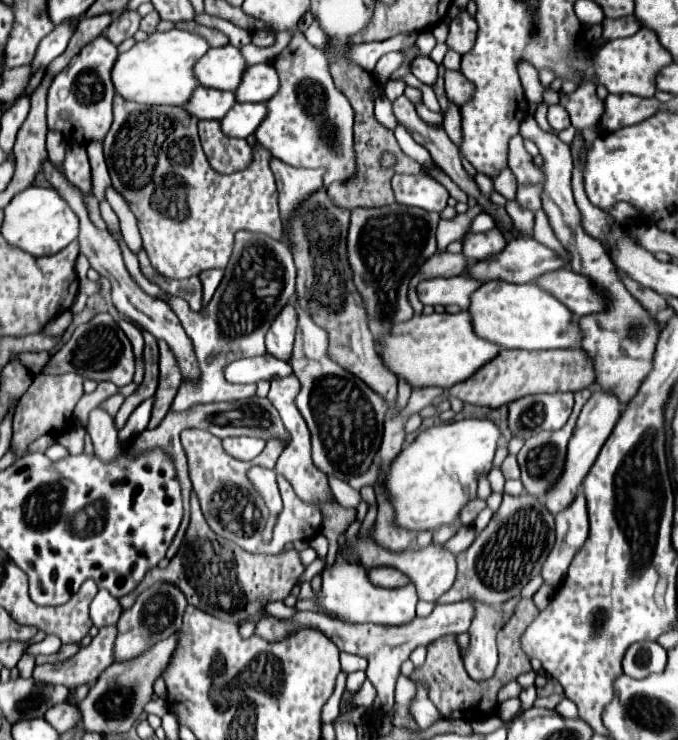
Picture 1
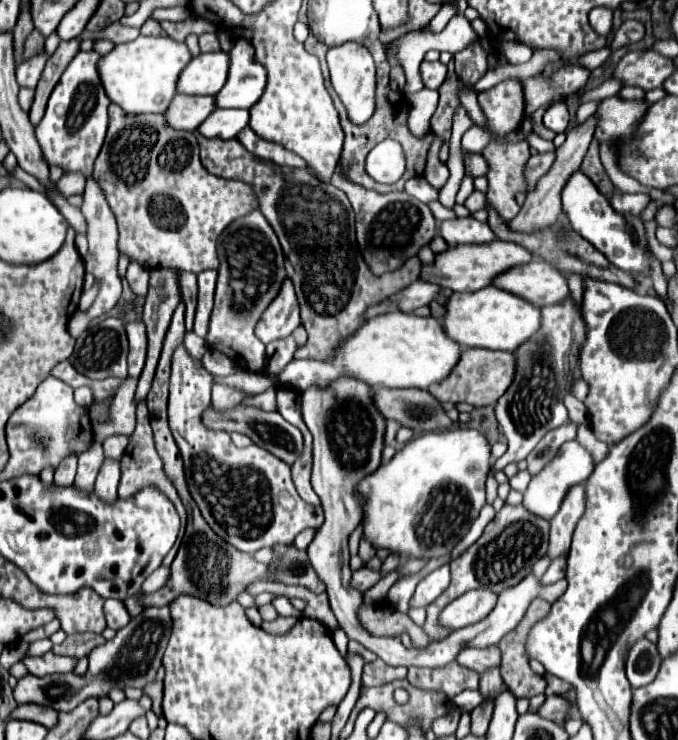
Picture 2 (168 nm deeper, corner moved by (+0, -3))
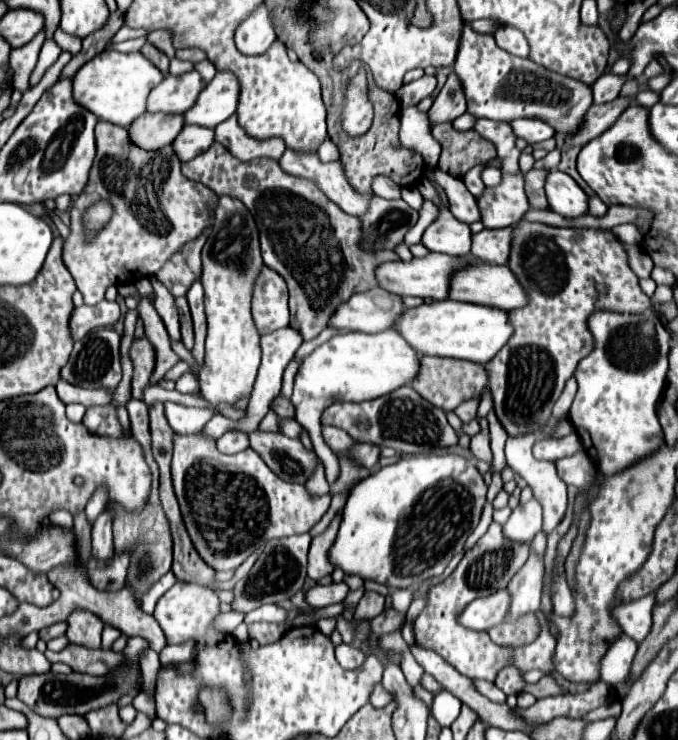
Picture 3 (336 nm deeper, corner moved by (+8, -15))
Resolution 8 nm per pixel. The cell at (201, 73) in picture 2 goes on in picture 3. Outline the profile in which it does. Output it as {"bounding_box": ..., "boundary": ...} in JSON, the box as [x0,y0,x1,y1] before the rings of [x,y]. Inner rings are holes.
{"bounding_box":[147,71,205,113],"boundary":[[[197,71],[183,73],[179,77],[167,75],[147,99],[149,113],[185,113],[195,105],[195,97],[203,91],[205,83]]]}

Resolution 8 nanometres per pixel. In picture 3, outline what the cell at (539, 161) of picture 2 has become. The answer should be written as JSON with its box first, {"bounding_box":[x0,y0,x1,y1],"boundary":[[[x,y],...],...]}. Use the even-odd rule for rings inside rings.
{"bounding_box":[533,149,561,169],"boundary":[[[555,149],[555,151],[547,153],[547,157],[543,157],[541,161],[535,161],[533,167],[551,167],[551,169],[557,169],[559,159],[561,159],[561,153],[559,153],[559,149]]]}

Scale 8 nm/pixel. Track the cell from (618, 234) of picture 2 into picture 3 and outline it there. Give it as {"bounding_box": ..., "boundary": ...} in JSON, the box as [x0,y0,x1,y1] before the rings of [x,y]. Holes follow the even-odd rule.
{"bounding_box":[545,171,589,219],"boundary":[[[551,171],[545,183],[549,209],[565,219],[577,219],[589,213],[589,197],[585,191],[561,171]]]}

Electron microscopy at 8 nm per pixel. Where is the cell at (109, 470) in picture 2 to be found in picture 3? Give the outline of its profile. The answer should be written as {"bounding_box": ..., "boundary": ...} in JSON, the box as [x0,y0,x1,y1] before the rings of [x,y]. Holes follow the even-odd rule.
{"bounding_box":[93,511,113,561],"boundary":[[[103,511],[93,523],[93,553],[101,561],[109,561],[113,553],[113,533],[111,533],[111,515]]]}

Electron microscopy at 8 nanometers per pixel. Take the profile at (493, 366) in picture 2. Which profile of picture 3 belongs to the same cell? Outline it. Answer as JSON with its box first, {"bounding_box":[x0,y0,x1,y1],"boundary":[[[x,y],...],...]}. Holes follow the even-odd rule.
{"bounding_box":[411,357,489,413],"boundary":[[[423,357],[423,367],[421,373],[415,377],[411,387],[427,399],[431,405],[443,409],[445,413],[457,409],[463,401],[481,397],[485,389],[489,387],[487,371],[483,365],[473,363],[473,361],[461,361],[461,359],[449,359],[449,357]]]}

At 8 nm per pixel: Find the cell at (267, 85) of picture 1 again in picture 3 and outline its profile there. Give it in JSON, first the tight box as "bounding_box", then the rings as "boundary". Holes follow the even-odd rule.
{"bounding_box":[185,71,241,127],"boundary":[[[219,71],[213,81],[203,89],[195,107],[185,113],[187,125],[201,125],[201,127],[217,127],[231,115],[235,115],[239,105],[239,91],[241,83],[229,71]]]}

